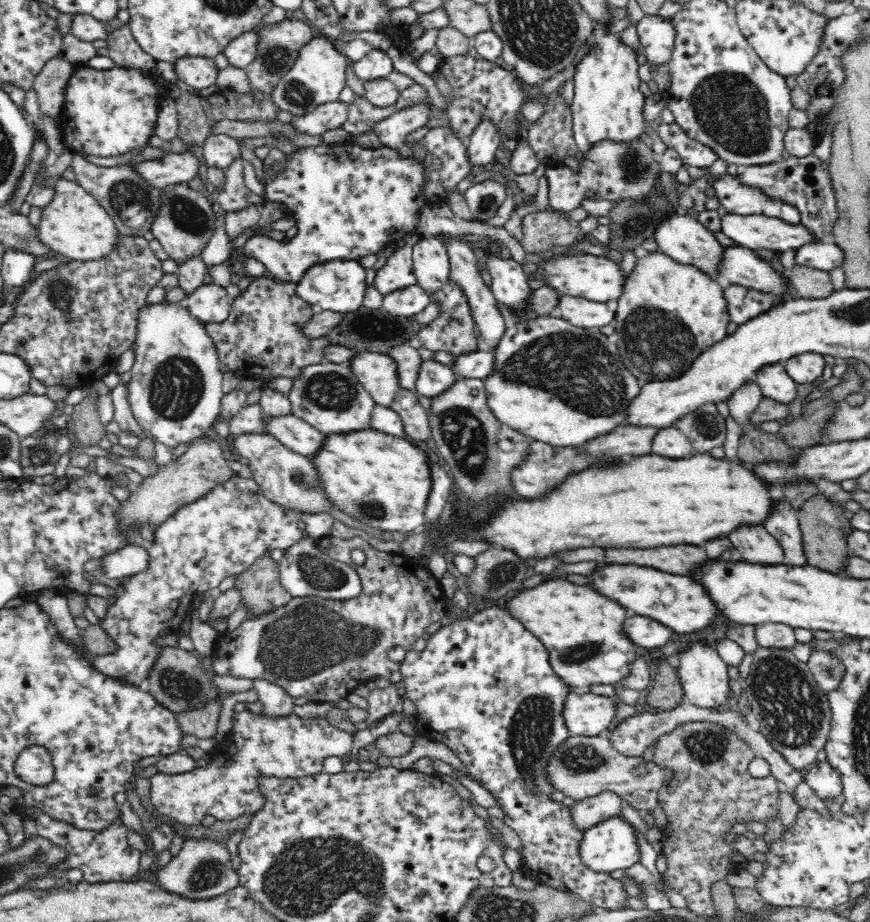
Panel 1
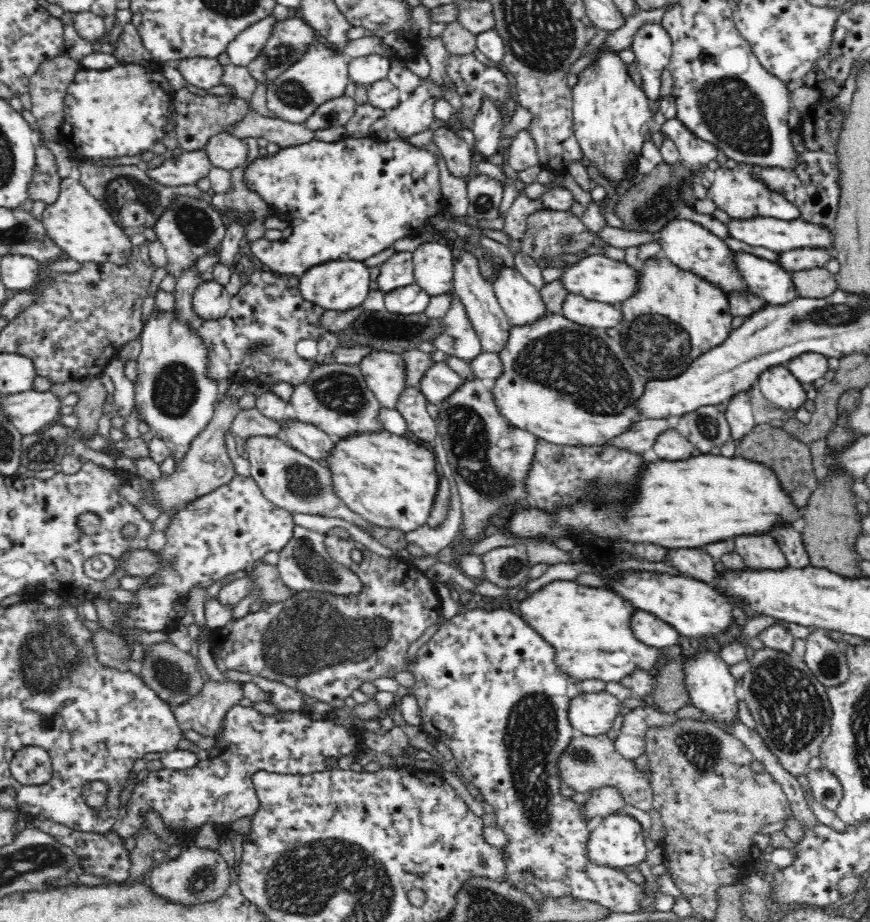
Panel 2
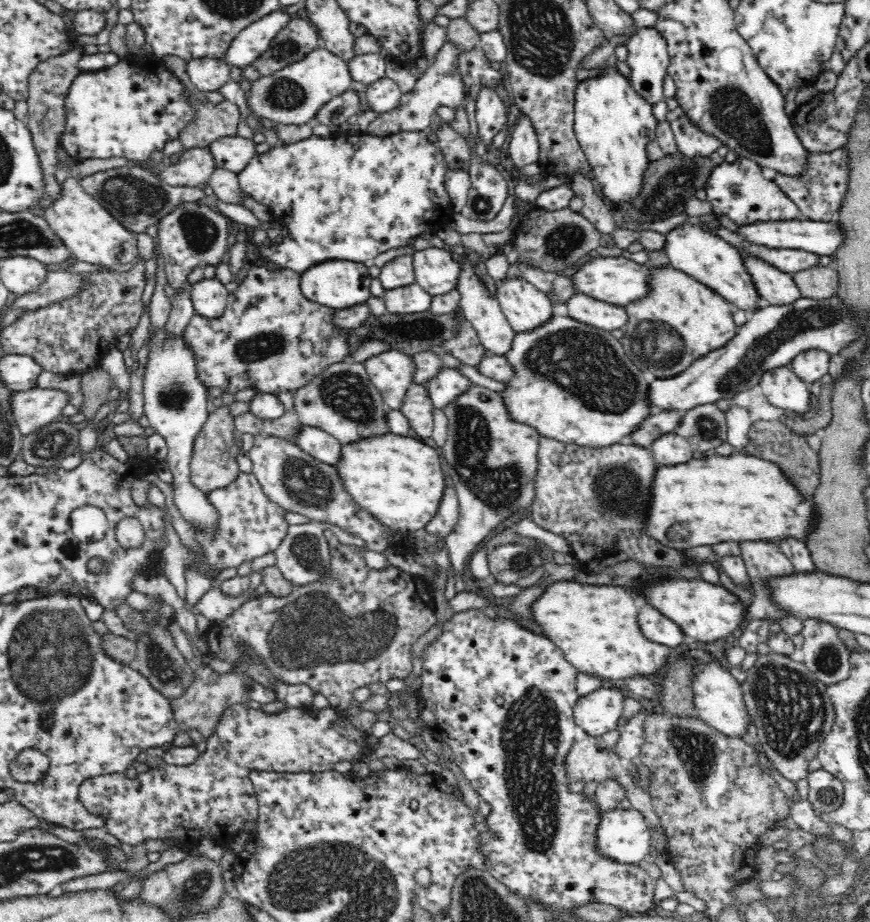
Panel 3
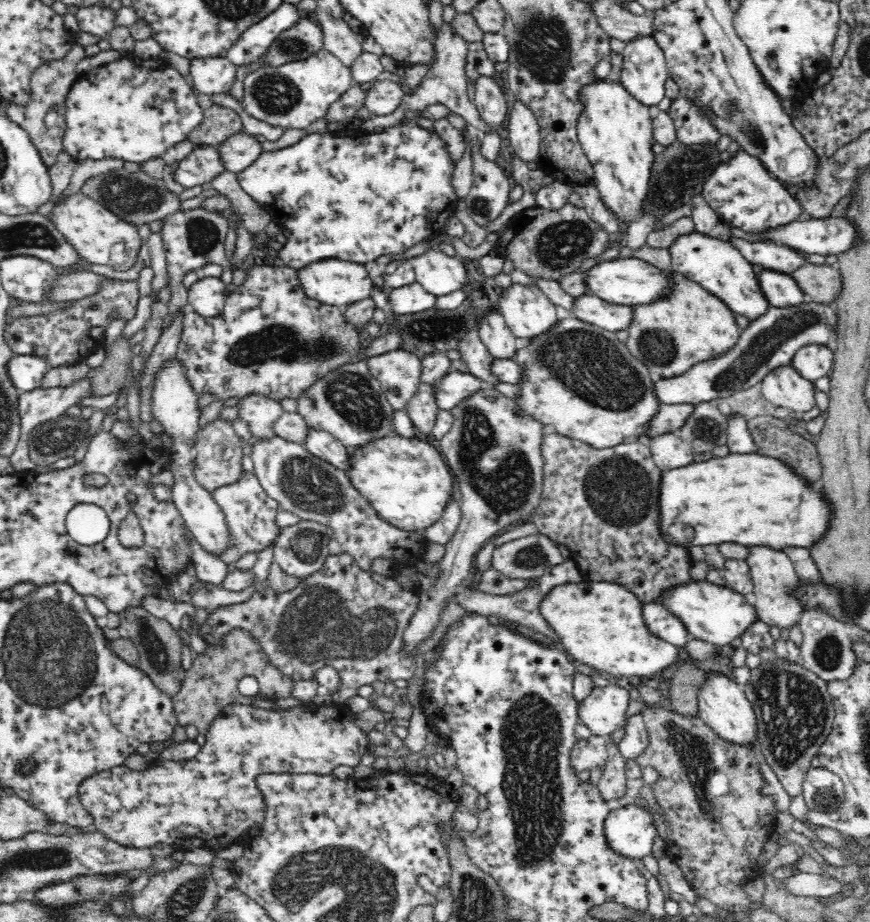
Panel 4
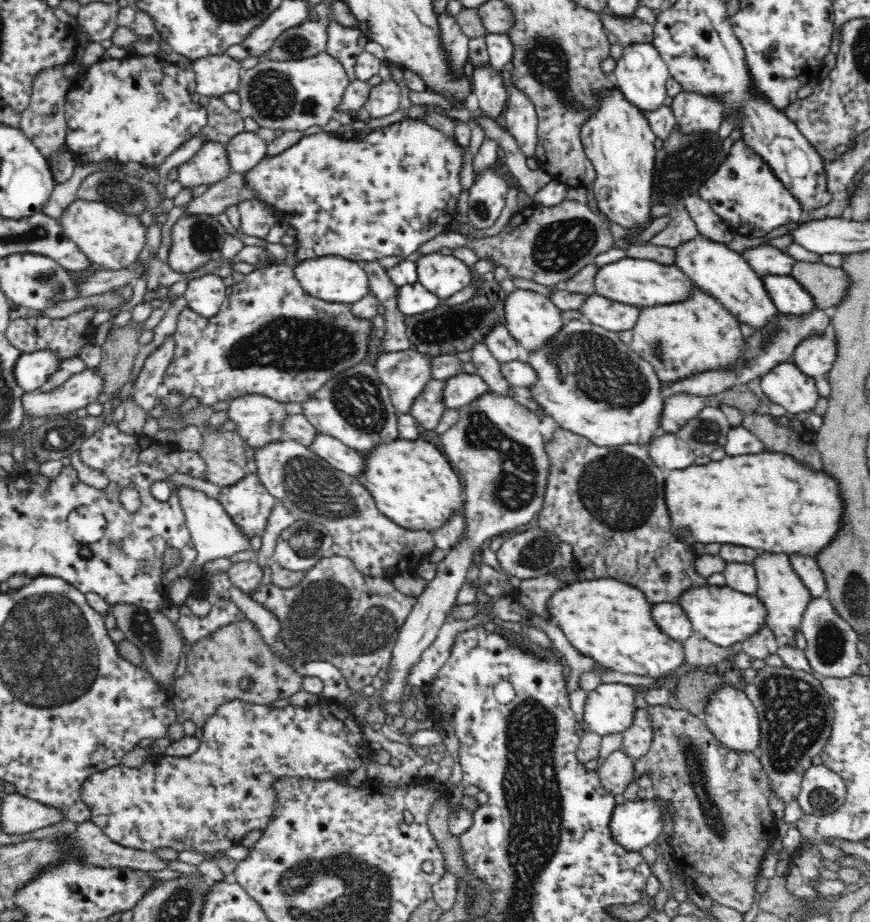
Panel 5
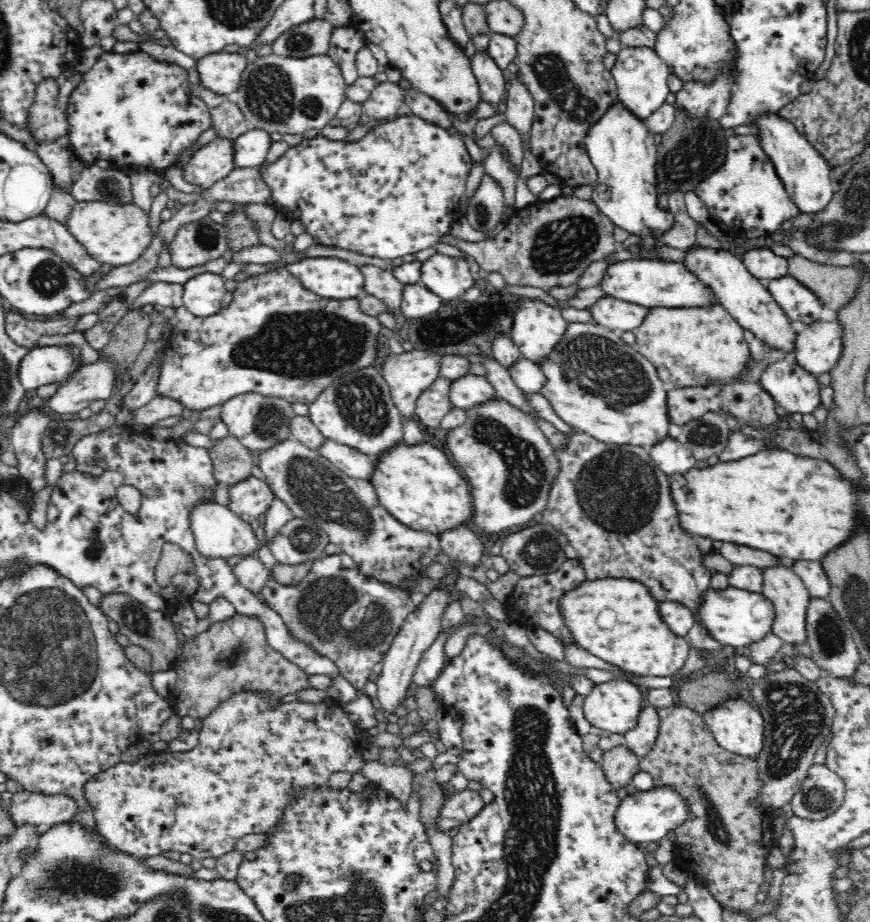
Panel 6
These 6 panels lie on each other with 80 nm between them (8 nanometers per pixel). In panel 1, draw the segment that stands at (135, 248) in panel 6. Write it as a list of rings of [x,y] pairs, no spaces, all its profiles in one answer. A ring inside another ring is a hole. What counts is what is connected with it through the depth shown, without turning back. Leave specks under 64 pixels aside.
[[[72,180],[56,182],[56,197],[42,208],[40,239],[52,250],[72,261],[94,261],[108,257],[121,244],[120,227],[92,195]]]

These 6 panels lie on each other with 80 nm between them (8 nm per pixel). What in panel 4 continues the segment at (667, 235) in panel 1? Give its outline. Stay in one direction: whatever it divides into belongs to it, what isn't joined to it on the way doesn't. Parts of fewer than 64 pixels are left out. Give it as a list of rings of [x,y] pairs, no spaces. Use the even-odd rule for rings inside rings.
[[[696,232],[678,238],[668,250],[674,272],[699,284],[702,289],[720,299],[735,315],[754,321],[772,308],[758,281],[758,271],[731,242],[722,242]]]

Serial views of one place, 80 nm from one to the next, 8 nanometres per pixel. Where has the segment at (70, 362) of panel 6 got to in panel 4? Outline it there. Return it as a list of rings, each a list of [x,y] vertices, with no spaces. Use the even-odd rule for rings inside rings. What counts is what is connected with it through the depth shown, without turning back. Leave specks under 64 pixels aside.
[[[21,354],[10,360],[8,375],[21,392],[30,392],[41,388],[42,378],[50,369],[46,355]]]

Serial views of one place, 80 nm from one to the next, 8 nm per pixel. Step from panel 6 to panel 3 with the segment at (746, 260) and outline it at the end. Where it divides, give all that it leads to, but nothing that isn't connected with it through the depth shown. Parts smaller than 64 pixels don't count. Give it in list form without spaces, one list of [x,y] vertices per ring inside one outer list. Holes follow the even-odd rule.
[[[722,226],[714,234],[726,240],[732,246],[744,250],[749,258],[757,258],[785,273],[792,274],[820,264],[820,257],[816,254],[810,254],[804,250],[766,247],[762,244],[745,240],[737,232],[732,232]]]

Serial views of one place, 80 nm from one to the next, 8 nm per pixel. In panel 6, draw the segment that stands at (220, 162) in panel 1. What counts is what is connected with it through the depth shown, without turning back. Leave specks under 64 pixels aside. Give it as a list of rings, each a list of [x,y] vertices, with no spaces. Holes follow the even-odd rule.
[[[250,129],[234,139],[235,162],[238,168],[260,166],[272,146],[274,138],[268,131]]]

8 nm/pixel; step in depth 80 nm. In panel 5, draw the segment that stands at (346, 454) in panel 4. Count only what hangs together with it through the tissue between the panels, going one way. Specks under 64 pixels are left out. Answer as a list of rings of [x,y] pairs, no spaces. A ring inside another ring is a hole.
[[[318,434],[316,441],[310,446],[311,450],[320,458],[328,461],[334,468],[352,477],[361,477],[366,468],[364,454],[350,449],[337,438],[326,434]]]

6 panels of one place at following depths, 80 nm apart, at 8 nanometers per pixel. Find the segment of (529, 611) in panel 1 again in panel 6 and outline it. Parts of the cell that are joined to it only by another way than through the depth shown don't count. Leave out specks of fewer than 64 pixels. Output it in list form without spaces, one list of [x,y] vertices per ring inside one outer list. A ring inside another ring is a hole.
[[[601,578],[582,582],[560,600],[562,615],[580,648],[614,664],[625,672],[638,676],[673,677],[686,663],[691,647],[689,639],[675,634],[662,619],[658,599],[652,596],[646,583],[631,578]]]

